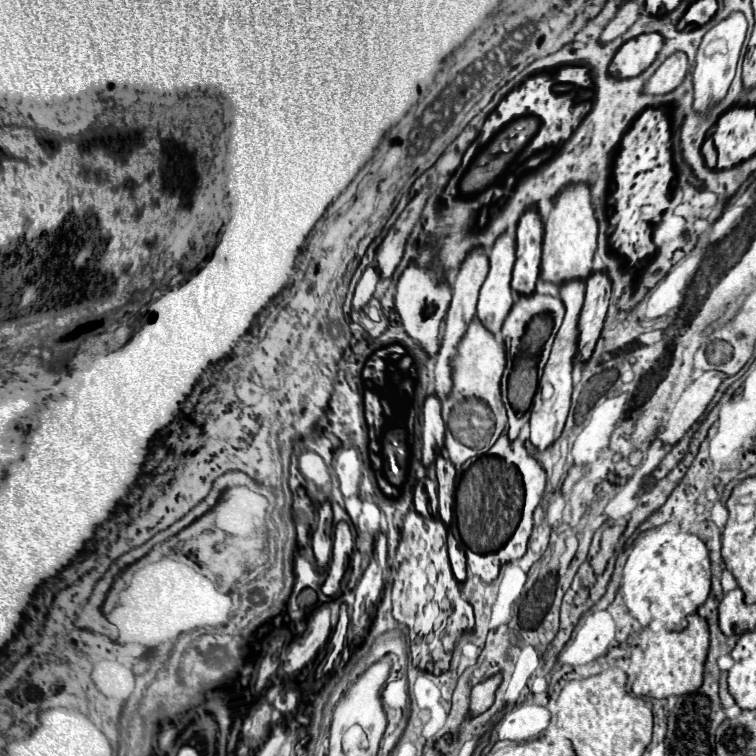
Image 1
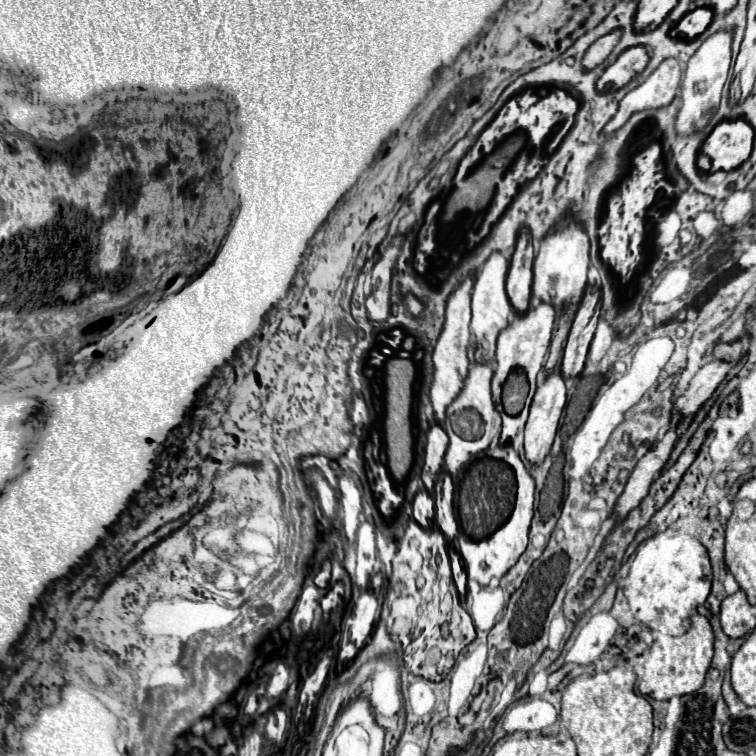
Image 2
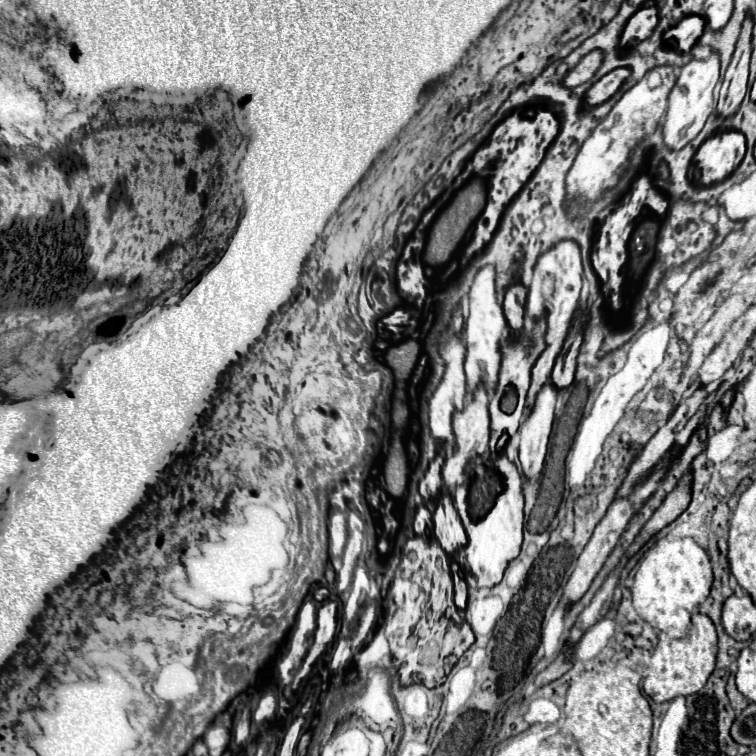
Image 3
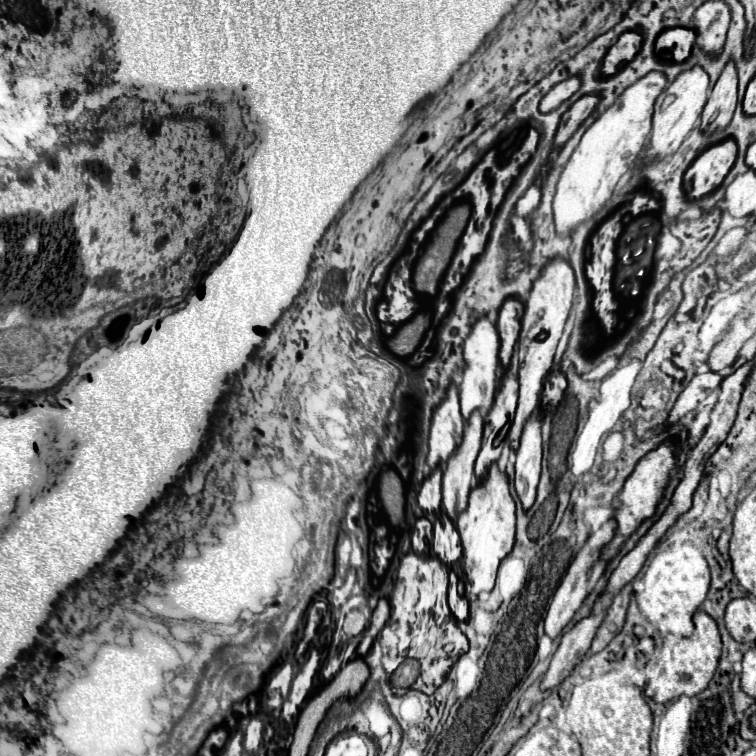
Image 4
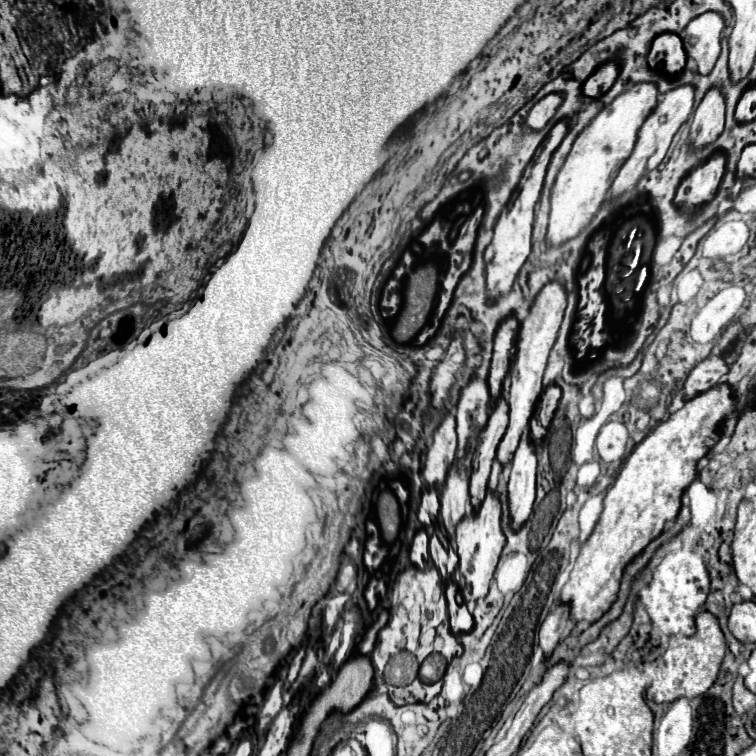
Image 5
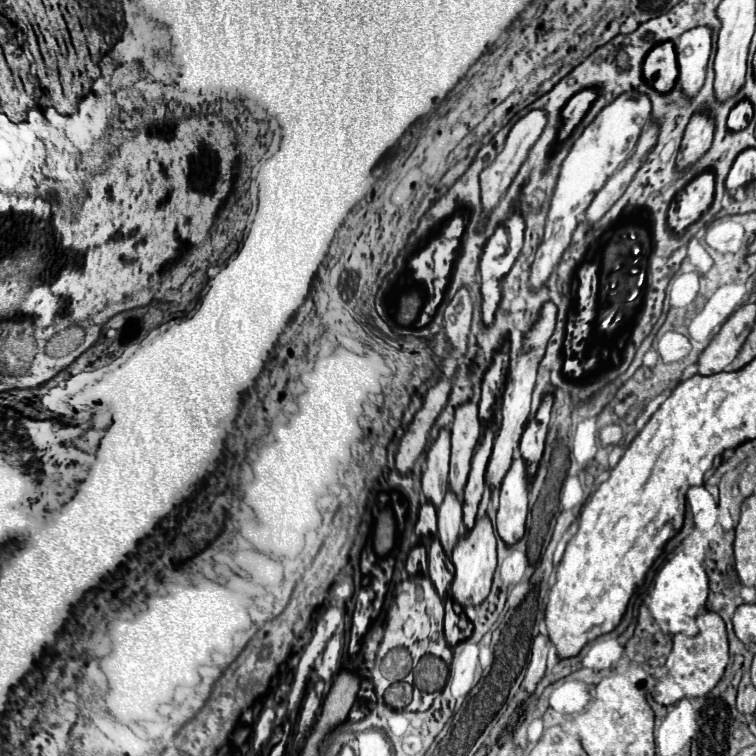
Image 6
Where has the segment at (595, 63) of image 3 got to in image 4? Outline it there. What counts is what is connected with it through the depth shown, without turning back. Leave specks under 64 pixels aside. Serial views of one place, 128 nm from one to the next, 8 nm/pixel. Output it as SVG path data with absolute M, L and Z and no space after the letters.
M568 78L566 82L556 84L556 86L542 98L538 110L540 110L542 114L556 110L556 108L558 108L564 100L568 100L578 88L580 88L580 80L578 80L578 78Z

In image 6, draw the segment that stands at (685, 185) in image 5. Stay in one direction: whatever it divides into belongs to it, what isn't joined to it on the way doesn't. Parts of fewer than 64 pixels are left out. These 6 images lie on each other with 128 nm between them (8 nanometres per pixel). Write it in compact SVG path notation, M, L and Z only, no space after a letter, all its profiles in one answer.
M702 172L680 190L668 210L668 226L672 232L682 234L692 222L696 222L712 204L714 174Z

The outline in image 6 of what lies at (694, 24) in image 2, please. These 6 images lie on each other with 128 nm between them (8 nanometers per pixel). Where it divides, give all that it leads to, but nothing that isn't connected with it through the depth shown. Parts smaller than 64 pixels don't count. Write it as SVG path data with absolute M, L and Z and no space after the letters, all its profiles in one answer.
M672 42L658 44L656 48L650 50L644 62L642 78L658 94L666 94L674 88L676 78L678 78L678 62L676 62L676 52L674 52Z

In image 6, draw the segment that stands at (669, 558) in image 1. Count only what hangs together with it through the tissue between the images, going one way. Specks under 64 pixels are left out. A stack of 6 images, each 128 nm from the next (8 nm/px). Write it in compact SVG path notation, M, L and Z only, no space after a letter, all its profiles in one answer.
M676 552L658 572L648 608L664 634L682 632L686 636L696 636L698 632L696 614L706 604L706 598L708 598L708 576L702 564L684 552Z

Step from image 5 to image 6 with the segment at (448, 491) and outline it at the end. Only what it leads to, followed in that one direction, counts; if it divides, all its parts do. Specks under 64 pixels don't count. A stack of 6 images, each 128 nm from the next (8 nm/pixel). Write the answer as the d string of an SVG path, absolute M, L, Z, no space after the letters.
M448 492L438 508L438 540L446 556L452 554L452 548L456 546L460 534L462 534L462 502L452 492Z

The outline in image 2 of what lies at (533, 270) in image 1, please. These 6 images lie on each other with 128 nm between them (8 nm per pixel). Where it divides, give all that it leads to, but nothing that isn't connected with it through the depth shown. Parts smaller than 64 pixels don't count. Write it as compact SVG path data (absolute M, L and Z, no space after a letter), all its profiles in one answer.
M524 228L520 232L520 238L516 242L516 250L512 254L508 278L506 278L506 292L512 300L512 306L516 312L526 312L532 296L532 240L528 230Z

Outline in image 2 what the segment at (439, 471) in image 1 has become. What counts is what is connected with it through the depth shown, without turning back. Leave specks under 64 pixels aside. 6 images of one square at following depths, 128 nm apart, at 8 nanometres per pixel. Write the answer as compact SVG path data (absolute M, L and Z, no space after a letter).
M442 472L436 480L436 494L434 494L434 502L436 502L436 524L440 528L440 532L444 534L444 538L448 542L452 542L460 528L456 522L456 514L454 514L454 486L452 480L446 472Z

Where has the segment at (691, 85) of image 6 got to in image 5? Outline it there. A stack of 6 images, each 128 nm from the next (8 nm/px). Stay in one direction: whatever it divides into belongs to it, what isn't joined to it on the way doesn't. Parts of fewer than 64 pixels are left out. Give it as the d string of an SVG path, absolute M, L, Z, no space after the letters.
M716 12L696 16L684 30L684 52L696 62L698 74L710 74L720 54L720 34L724 18Z

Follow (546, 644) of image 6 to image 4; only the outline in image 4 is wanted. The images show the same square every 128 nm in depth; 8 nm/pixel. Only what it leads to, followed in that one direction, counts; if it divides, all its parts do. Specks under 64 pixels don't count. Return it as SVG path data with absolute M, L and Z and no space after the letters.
M610 518L606 524L602 524L602 528L600 528L598 532L594 532L594 534L588 538L588 542L584 544L584 548L578 552L578 556L576 556L576 558L574 558L574 562L570 564L570 568L568 568L568 572L566 572L564 580L560 582L560 586L558 586L558 590L556 590L554 598L552 598L552 604L550 604L550 608L548 608L546 620L544 620L544 632L546 632L546 636L550 636L552 640L554 640L556 636L560 636L560 634L562 634L564 626L566 626L566 624L574 618L576 610L582 606L584 598L588 596L588 580L590 580L592 566L596 564L596 560L598 560L598 556L600 556L602 546L604 546L606 542L610 542L610 540L612 540L612 536L614 536L614 528L616 528L616 522L614 522L612 518Z

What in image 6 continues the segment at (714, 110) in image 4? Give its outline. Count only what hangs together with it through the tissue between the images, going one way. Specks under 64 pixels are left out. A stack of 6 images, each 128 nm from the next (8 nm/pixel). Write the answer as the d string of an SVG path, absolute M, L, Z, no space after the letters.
M698 112L692 116L690 124L686 126L682 146L676 158L676 168L684 170L690 168L696 160L700 160L714 138L714 120L706 112Z

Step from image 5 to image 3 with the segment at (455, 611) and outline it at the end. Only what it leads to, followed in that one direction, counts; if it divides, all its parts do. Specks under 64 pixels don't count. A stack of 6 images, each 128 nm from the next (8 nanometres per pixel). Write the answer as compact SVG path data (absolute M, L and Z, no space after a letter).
M452 561L450 569L454 584L454 604L456 604L456 608L464 610L464 608L467 607L468 602L467 584L462 580L462 576L459 575L460 566L457 562Z

